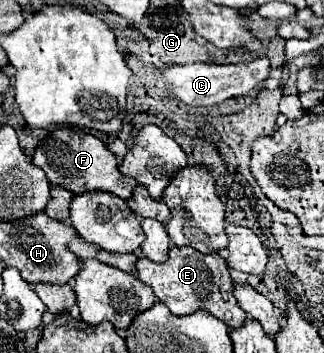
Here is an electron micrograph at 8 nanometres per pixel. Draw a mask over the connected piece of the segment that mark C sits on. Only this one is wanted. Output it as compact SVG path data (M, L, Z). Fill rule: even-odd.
M263 56L245 64L227 64L227 66L203 64L203 62L185 64L185 66L169 66L161 70L161 76L163 76L163 82L173 88L173 92L177 94L181 102L189 106L213 106L227 98L249 94L257 84L269 78L269 72L271 72L269 58Z

